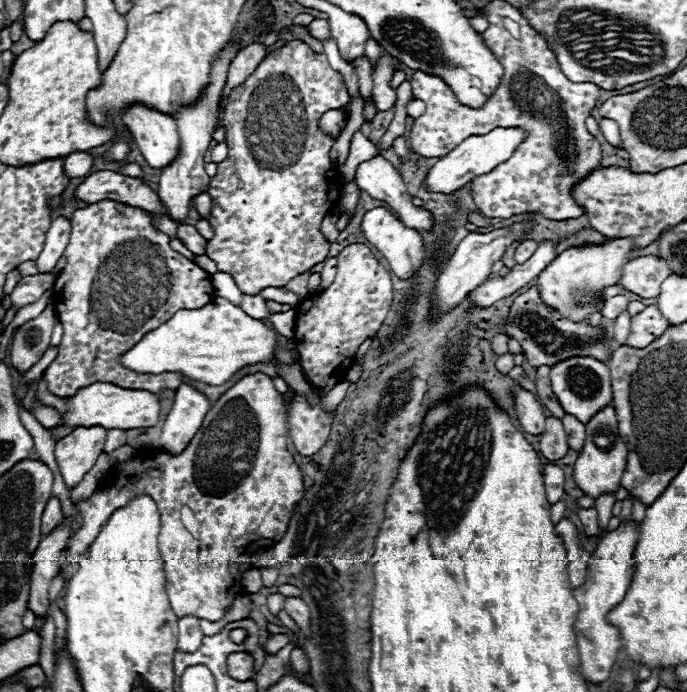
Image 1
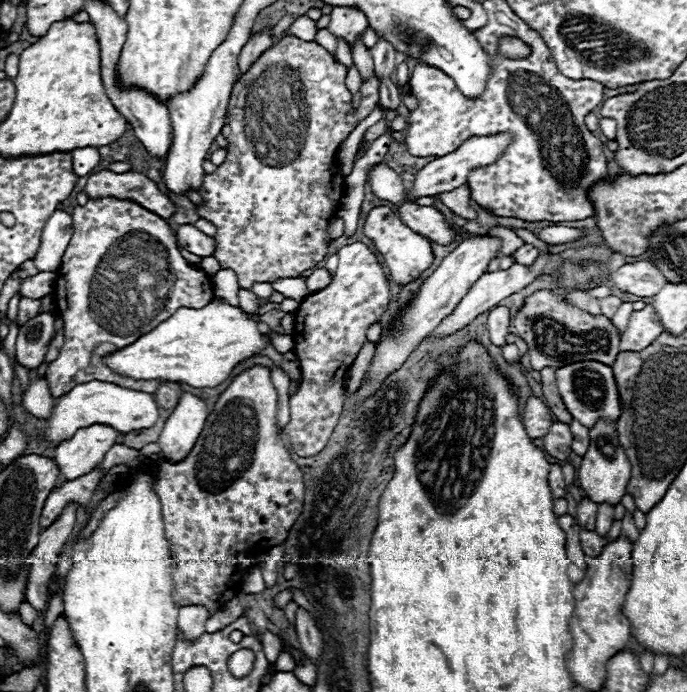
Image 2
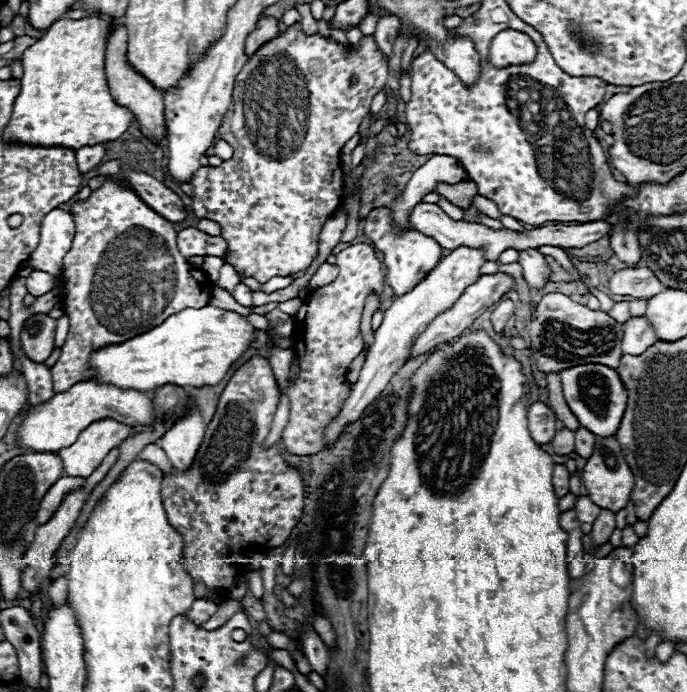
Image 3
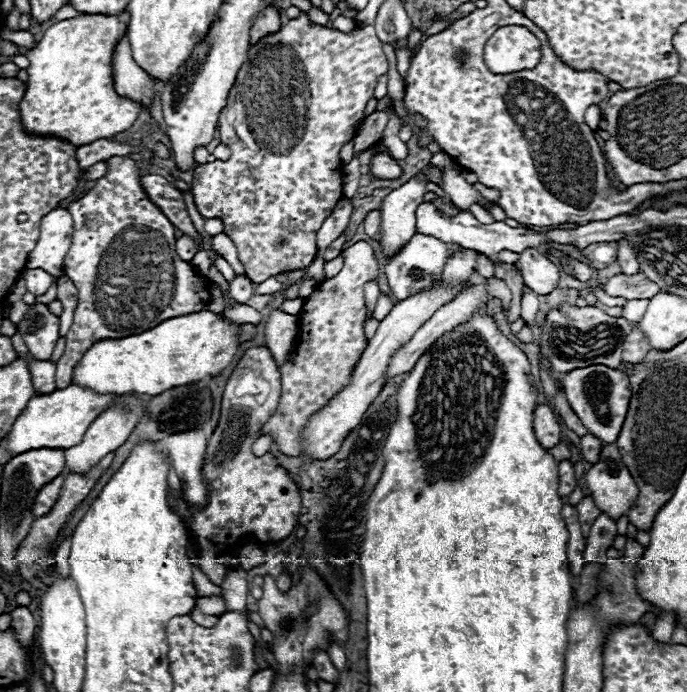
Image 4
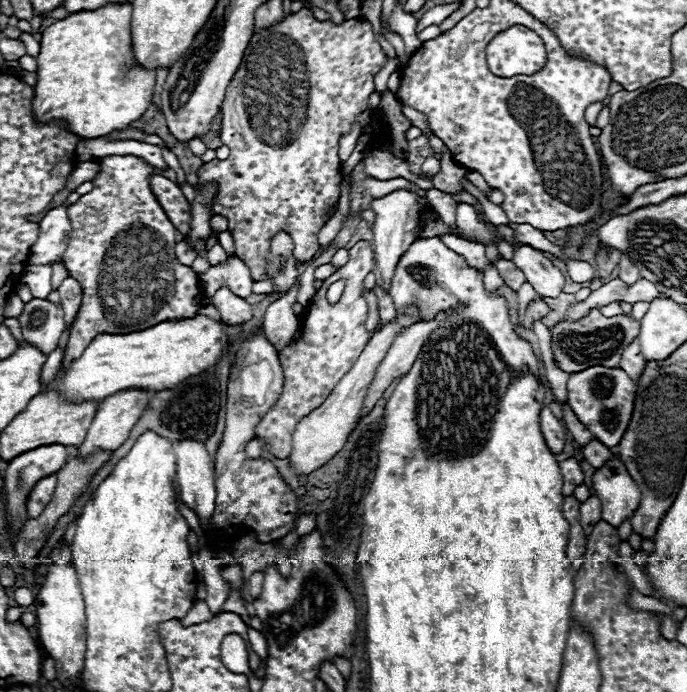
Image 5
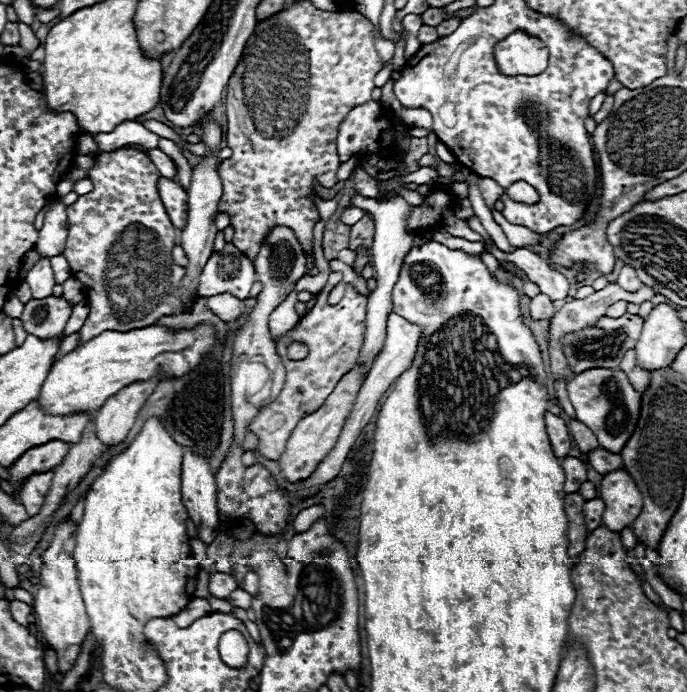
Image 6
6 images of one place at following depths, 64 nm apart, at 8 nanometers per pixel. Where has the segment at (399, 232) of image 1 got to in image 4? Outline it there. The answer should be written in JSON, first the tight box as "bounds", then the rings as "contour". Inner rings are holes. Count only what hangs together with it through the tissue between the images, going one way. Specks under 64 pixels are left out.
{"bounds":[364,210,450,300],"contour":[[[372,210],[372,212],[366,214],[366,218],[364,218],[364,232],[372,240],[376,240],[376,242],[382,240],[382,228],[380,228],[380,224],[382,224],[382,212],[380,210]],[[416,232],[416,236],[412,236],[412,240],[408,244],[404,244],[404,248],[400,248],[400,252],[396,252],[396,256],[386,260],[386,264],[384,264],[384,274],[390,284],[392,296],[396,300],[404,300],[404,298],[416,294],[418,290],[430,286],[436,280],[436,276],[440,276],[448,256],[450,256],[450,250],[446,248],[444,242],[440,242],[434,236],[424,236],[424,234]]]}

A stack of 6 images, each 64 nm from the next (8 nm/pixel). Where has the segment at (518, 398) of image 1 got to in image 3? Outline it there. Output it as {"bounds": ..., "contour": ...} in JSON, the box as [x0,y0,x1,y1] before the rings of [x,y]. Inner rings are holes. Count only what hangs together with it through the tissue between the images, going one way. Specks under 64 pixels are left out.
{"bounds":[528,402,556,444],"contour":[[[534,402],[528,408],[528,432],[538,444],[548,444],[556,432],[556,416],[544,402]]]}

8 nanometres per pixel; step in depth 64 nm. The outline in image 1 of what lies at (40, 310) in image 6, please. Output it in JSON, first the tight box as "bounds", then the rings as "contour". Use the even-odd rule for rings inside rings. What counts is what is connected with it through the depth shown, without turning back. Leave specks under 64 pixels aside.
{"bounds":[8,306,58,374],"contour":[[[48,306],[38,318],[28,320],[20,328],[16,328],[16,334],[12,336],[12,344],[10,344],[8,362],[18,374],[24,374],[26,370],[30,370],[48,350],[50,334],[56,322],[58,318],[54,314],[54,308]]]}

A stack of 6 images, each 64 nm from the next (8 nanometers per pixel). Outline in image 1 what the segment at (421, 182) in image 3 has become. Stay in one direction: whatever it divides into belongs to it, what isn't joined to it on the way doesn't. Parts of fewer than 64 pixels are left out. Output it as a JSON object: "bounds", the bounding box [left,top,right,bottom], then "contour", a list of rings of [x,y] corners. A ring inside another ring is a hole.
{"bounds":[426,128,528,192],"contour":[[[496,128],[484,136],[470,136],[466,138],[460,146],[456,146],[450,154],[442,156],[428,172],[426,176],[426,186],[432,192],[454,192],[456,188],[464,186],[466,182],[474,180],[476,176],[490,172],[492,168],[496,168],[496,164],[502,164],[504,160],[508,160],[508,156],[512,156],[512,152],[524,142],[524,136],[528,136],[522,128]]]}

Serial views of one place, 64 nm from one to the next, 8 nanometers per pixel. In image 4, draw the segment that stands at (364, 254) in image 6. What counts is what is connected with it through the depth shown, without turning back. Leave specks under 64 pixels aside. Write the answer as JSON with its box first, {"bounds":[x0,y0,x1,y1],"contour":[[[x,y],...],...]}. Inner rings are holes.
{"bounds":[264,242,380,456],"contour":[[[356,242],[342,250],[344,266],[338,276],[328,282],[320,282],[318,288],[304,300],[298,314],[298,334],[290,360],[282,366],[282,396],[278,412],[264,426],[264,434],[274,434],[280,452],[288,456],[302,454],[300,432],[308,424],[310,416],[316,414],[340,388],[350,380],[352,366],[366,348],[364,336],[364,284],[378,280],[380,264],[368,242]]]}

